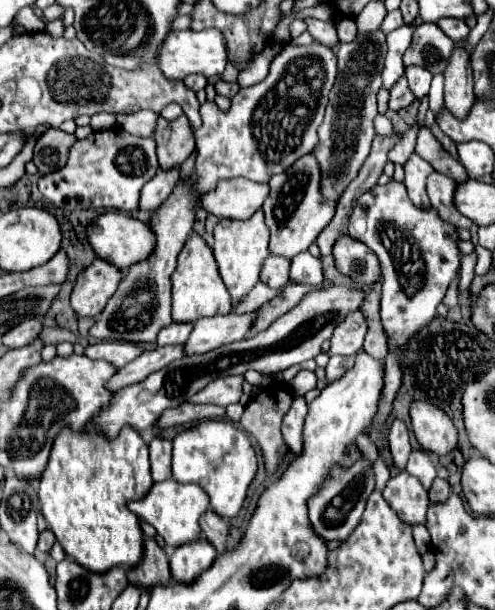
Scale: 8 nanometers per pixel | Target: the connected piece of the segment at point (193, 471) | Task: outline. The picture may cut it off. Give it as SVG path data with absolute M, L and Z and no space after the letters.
M203 419L195 427L173 439L173 479L179 483L197 483L209 495L211 509L225 519L233 519L245 499L247 487L257 471L257 457L249 437L229 421Z

